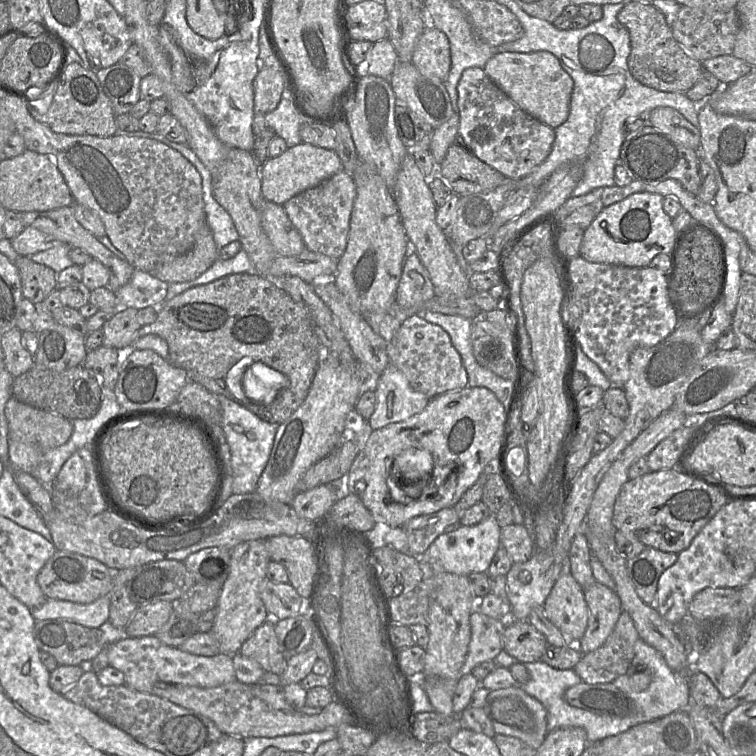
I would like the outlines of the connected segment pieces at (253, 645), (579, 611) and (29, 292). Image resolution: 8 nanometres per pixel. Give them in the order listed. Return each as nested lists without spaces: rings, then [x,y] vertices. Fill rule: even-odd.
[[[268,619],[259,626],[242,644],[239,653],[258,662],[265,671],[281,676],[286,669],[288,660],[284,657],[276,636],[274,620],[279,619]]]
[[[561,573],[556,579],[544,604],[545,616],[575,644],[585,633],[588,608],[583,589],[569,573]]]
[[[26,256],[18,257],[14,264],[20,273],[23,295],[33,304],[41,304],[57,289],[57,273],[48,266]]]

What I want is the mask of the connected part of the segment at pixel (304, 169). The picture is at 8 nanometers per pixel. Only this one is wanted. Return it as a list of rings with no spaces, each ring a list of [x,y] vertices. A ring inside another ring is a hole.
[[[301,143],[288,148],[275,158],[268,158],[260,167],[261,189],[265,200],[283,206],[292,197],[316,187],[343,170],[343,164],[335,151],[312,144]]]

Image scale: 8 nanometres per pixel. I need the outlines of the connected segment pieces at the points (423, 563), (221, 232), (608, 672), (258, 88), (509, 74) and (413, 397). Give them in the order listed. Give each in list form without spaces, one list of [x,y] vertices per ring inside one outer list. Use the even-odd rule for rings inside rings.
[[[495,514],[473,526],[459,525],[453,531],[439,535],[421,558],[417,558],[423,579],[440,572],[468,576],[475,572],[487,572],[491,561],[501,545],[501,530]]]
[[[138,130],[136,132],[119,133],[127,136],[137,136],[157,140],[176,150],[186,158],[201,176],[206,222],[210,227],[218,251],[231,242],[239,240],[238,231],[231,216],[213,196],[211,173],[187,144],[171,142],[156,132],[145,133]]]
[[[622,612],[605,643],[587,654],[573,668],[587,684],[612,683],[625,674],[634,658],[634,645],[640,638],[632,618]]]
[[[263,68],[253,81],[254,111],[268,114],[279,104],[287,81],[279,69]]]
[[[500,52],[488,60],[483,70],[516,106],[531,117],[553,129],[567,120],[574,82],[552,53]]]
[[[392,363],[378,376],[376,407],[368,423],[372,430],[402,422],[423,411],[431,399],[415,391],[405,375]]]

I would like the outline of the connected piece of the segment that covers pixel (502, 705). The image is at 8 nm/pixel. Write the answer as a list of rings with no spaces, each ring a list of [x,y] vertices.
[[[519,685],[490,691],[483,705],[496,734],[513,736],[538,750],[547,735],[547,711],[535,698],[528,695]]]

